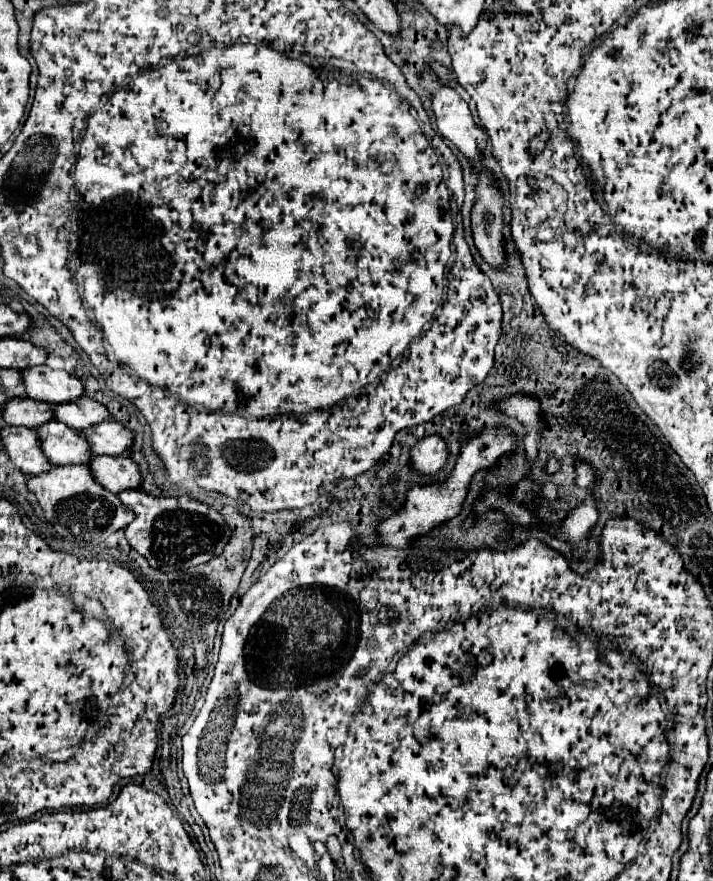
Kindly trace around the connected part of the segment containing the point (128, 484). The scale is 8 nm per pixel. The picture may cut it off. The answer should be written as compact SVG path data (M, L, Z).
M99 455L91 461L89 467L93 475L99 479L99 483L111 493L119 493L125 489L139 489L143 483L139 465L131 457Z

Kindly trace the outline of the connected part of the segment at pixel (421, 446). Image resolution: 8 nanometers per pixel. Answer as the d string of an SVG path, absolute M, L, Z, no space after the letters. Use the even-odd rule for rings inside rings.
M429 435L411 449L413 469L421 473L435 473L445 465L445 461L447 461L447 445L439 435Z

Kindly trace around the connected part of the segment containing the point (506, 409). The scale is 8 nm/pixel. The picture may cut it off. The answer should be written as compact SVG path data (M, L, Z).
M513 395L513 397L499 401L499 405L495 405L495 409L501 415L515 417L525 425L525 429L527 429L527 437L525 437L527 457L535 459L539 433L545 429L545 423L539 417L539 401L535 397L527 397L527 395Z

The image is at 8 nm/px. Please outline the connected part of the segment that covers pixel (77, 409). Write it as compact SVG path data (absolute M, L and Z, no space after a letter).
M87 397L79 399L79 403L67 403L67 407L55 407L55 419L63 421L67 427L83 431L97 423L111 421L111 413L105 405Z

